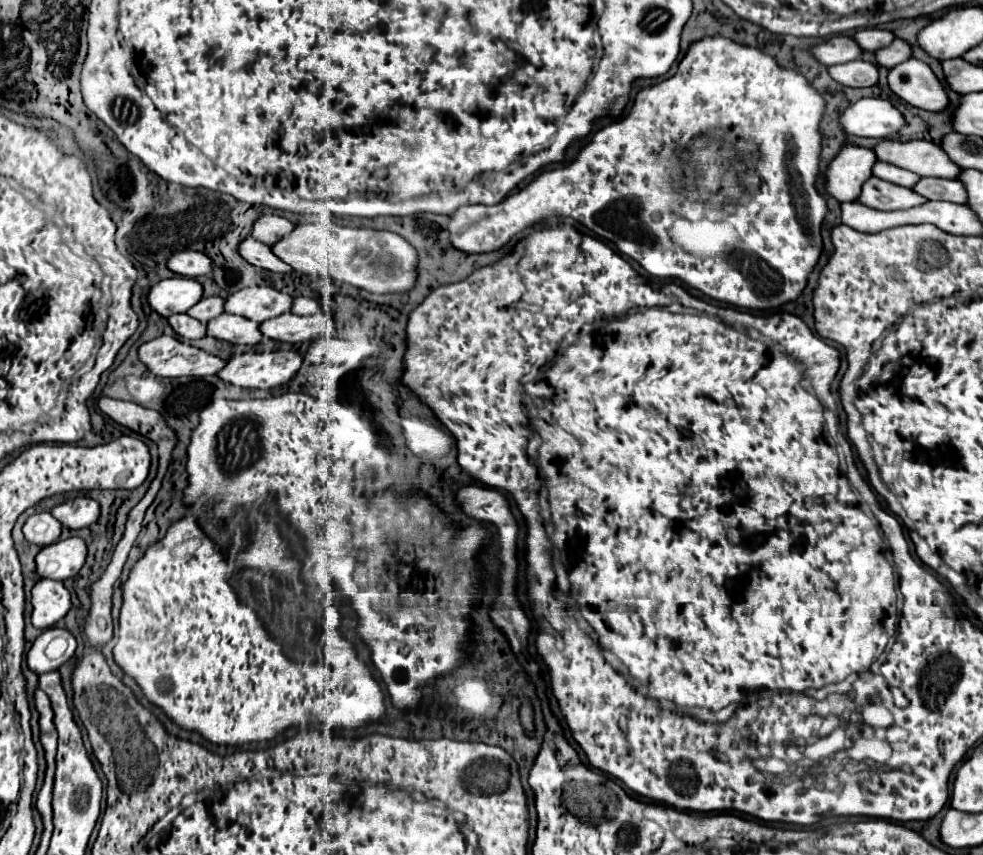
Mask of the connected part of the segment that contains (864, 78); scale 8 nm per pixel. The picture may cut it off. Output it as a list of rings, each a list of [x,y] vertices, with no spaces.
[[[862,59],[842,63],[842,65],[832,65],[828,67],[828,73],[834,81],[840,85],[848,87],[872,87],[878,83],[878,69],[874,63],[866,63]]]

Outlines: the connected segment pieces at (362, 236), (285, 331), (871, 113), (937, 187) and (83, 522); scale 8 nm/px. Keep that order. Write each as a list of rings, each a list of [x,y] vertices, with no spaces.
[[[320,215],[316,224],[297,224],[294,229],[274,243],[272,253],[286,261],[294,271],[310,277],[332,277],[346,281],[370,293],[404,293],[416,283],[416,249],[400,235],[376,229],[352,229],[328,223],[321,229]]]
[[[318,311],[316,315],[308,317],[284,313],[260,323],[260,327],[262,335],[268,339],[286,341],[286,343],[304,343],[304,341],[314,341],[324,333],[334,333],[336,323],[328,319],[322,311]]]
[[[860,99],[842,111],[840,125],[846,135],[888,139],[906,125],[900,111],[884,99]]]
[[[922,177],[918,185],[912,187],[914,193],[926,199],[942,199],[950,203],[966,203],[966,189],[960,181],[954,179],[936,179],[936,177]]]
[[[76,497],[72,501],[56,505],[50,513],[56,521],[60,521],[60,525],[68,529],[80,529],[98,521],[100,505],[90,497]]]

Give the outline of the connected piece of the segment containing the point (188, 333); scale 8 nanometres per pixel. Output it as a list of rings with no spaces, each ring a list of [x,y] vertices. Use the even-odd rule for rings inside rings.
[[[180,313],[180,315],[172,315],[168,317],[168,325],[174,329],[174,333],[182,339],[200,339],[204,337],[206,329],[204,329],[204,323],[188,317],[186,313]]]

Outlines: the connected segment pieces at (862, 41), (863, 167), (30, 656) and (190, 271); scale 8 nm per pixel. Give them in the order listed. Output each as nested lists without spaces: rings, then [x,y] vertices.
[[[860,29],[852,35],[852,39],[856,41],[856,45],[862,51],[874,51],[874,49],[880,49],[884,45],[890,45],[894,39],[894,33],[882,31],[882,29]]]
[[[844,145],[838,155],[830,161],[824,177],[826,191],[838,201],[854,201],[860,195],[862,183],[872,177],[872,165],[876,155],[870,149]]]
[[[50,627],[42,635],[38,635],[26,653],[28,669],[36,675],[56,671],[62,663],[66,663],[76,651],[76,639],[70,631]]]
[[[180,251],[174,253],[166,267],[176,273],[176,275],[184,275],[184,277],[200,277],[200,275],[210,275],[212,273],[212,261],[198,251]]]

